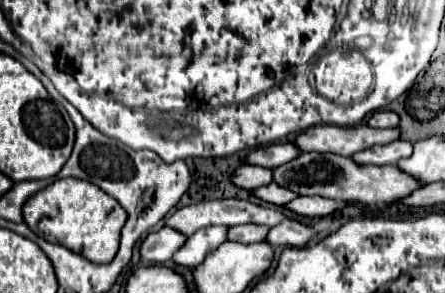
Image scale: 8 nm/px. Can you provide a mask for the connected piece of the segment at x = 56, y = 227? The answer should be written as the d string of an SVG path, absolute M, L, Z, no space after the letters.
M56 179L24 203L22 215L24 223L38 237L60 243L92 263L110 263L114 259L120 243L120 229L126 223L126 211L120 203L100 187L82 179Z

